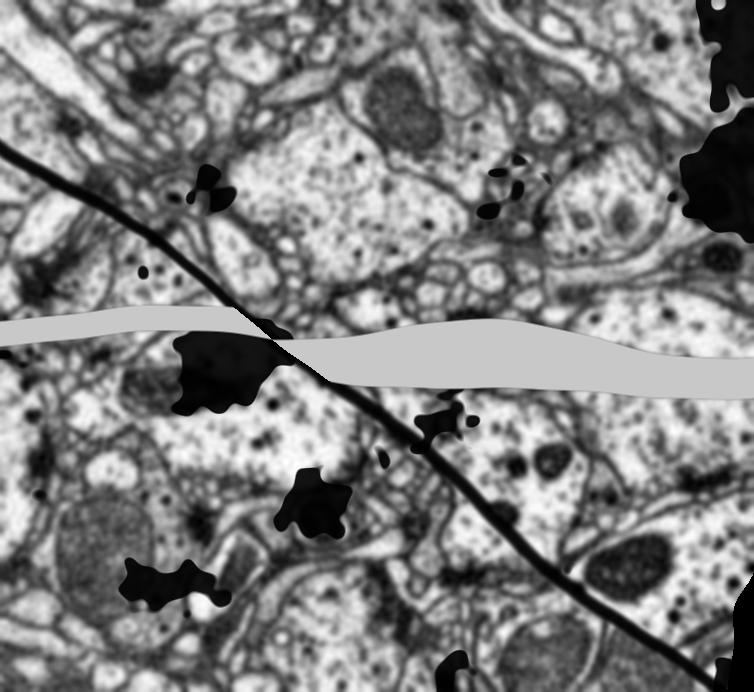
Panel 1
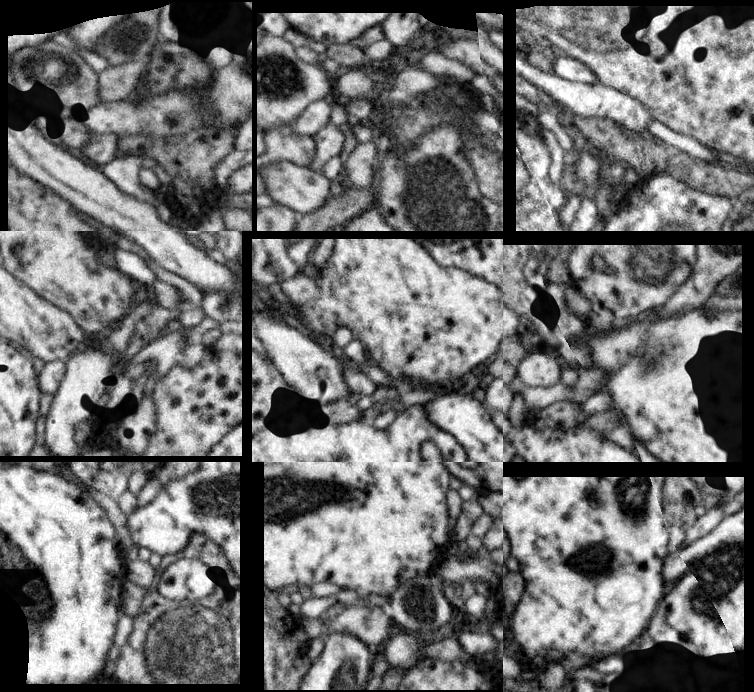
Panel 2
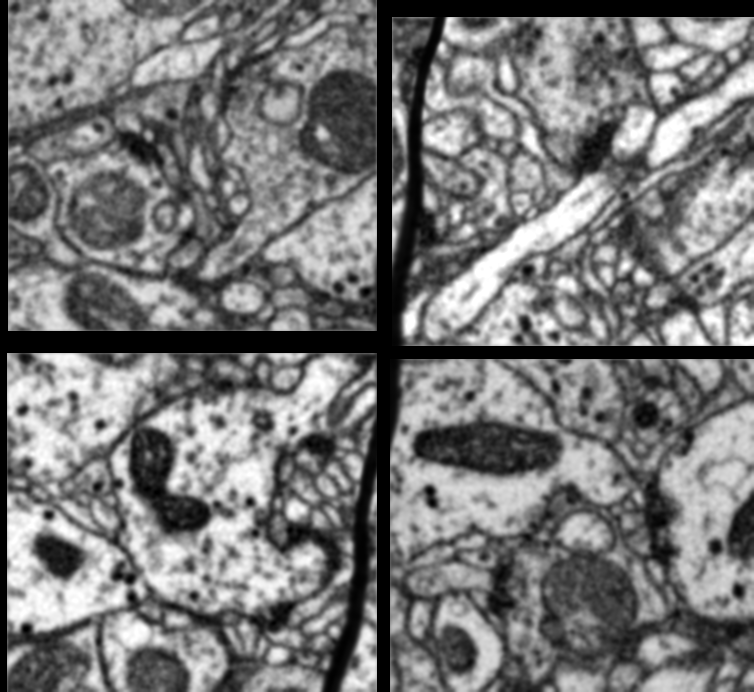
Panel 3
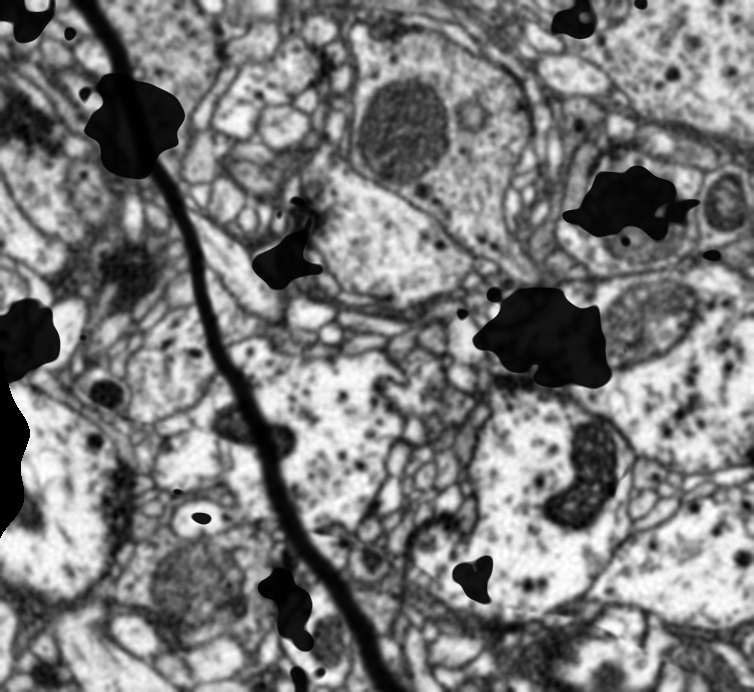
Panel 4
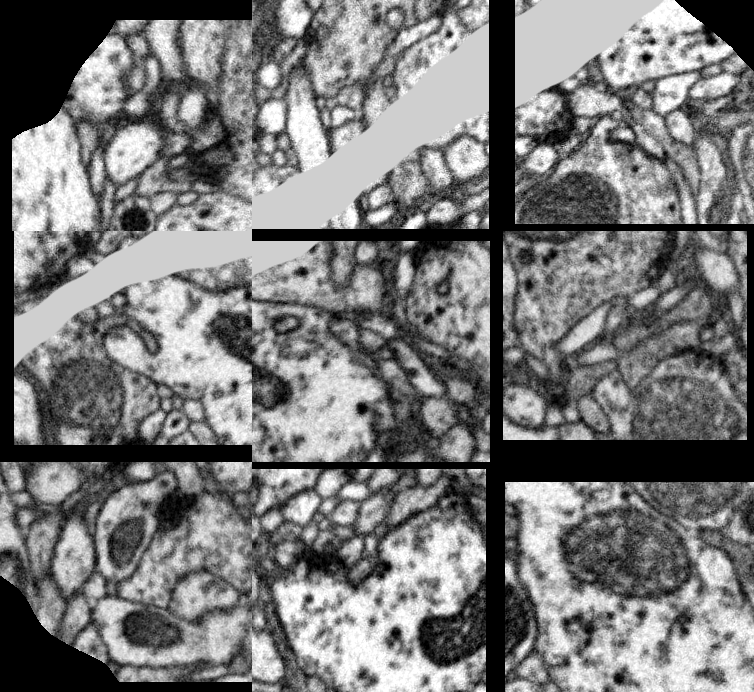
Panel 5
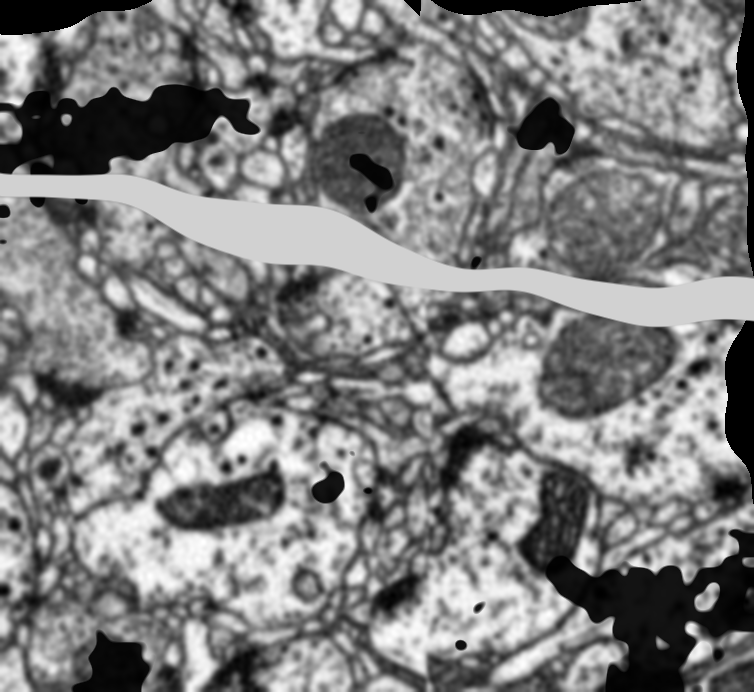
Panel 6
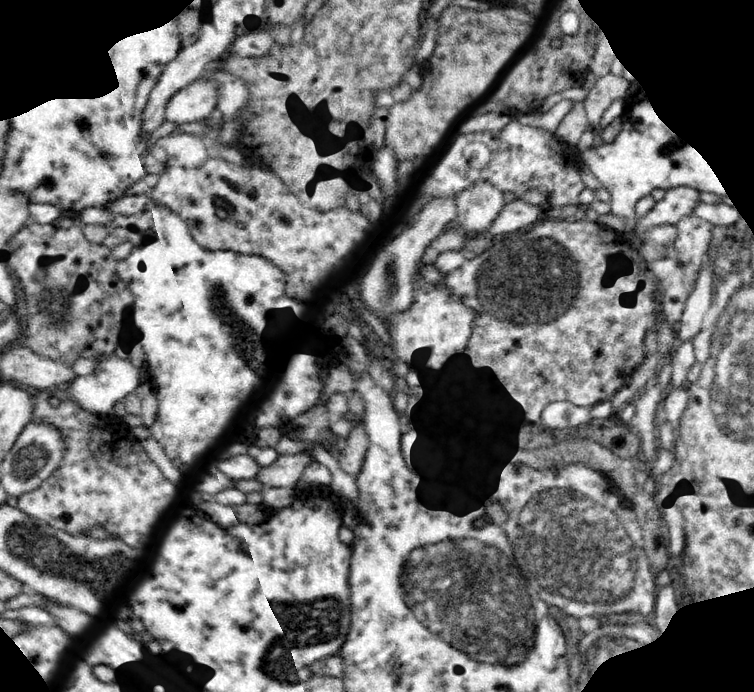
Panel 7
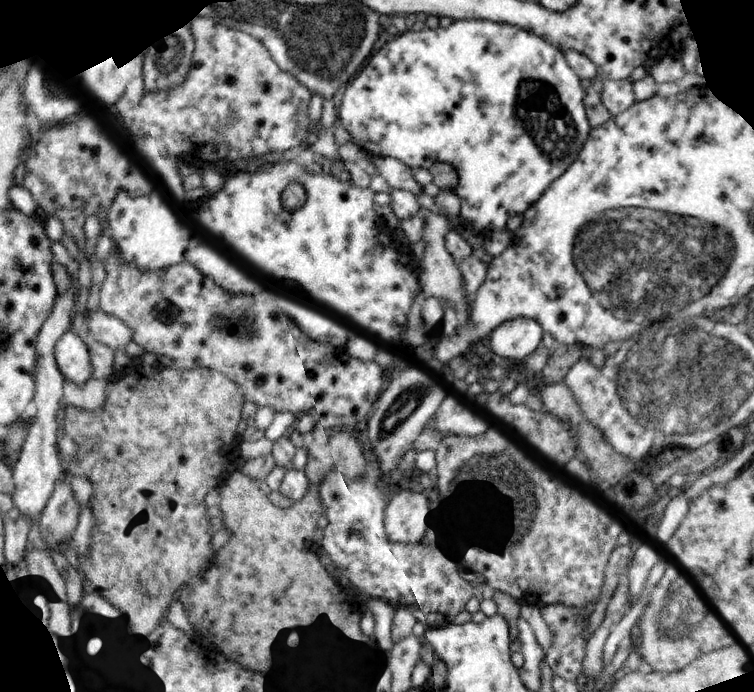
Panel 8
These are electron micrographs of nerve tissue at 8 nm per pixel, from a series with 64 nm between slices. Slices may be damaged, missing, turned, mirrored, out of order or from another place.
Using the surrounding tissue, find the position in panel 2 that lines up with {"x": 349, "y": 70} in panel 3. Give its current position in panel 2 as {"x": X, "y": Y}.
{"x": 427, "y": 149}

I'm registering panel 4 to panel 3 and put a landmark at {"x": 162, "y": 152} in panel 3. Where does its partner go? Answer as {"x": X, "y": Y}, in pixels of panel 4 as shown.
{"x": 589, "y": 165}

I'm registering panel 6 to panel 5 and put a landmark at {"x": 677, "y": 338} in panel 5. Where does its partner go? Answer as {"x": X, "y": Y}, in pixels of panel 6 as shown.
{"x": 546, "y": 163}

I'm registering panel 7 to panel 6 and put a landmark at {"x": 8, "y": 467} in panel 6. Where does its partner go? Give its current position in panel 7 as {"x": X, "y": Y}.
{"x": 163, "y": 111}

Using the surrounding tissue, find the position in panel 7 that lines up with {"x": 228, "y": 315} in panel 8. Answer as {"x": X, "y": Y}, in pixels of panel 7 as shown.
{"x": 272, "y": 246}

